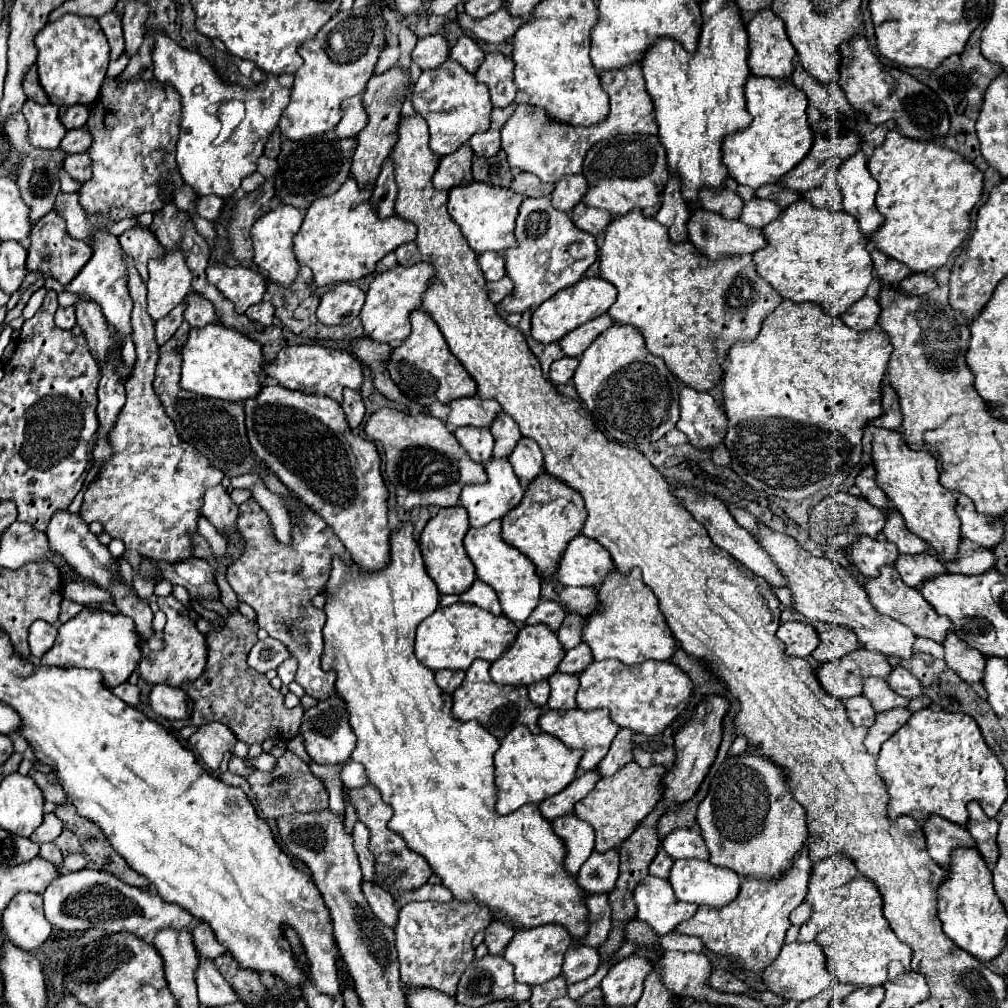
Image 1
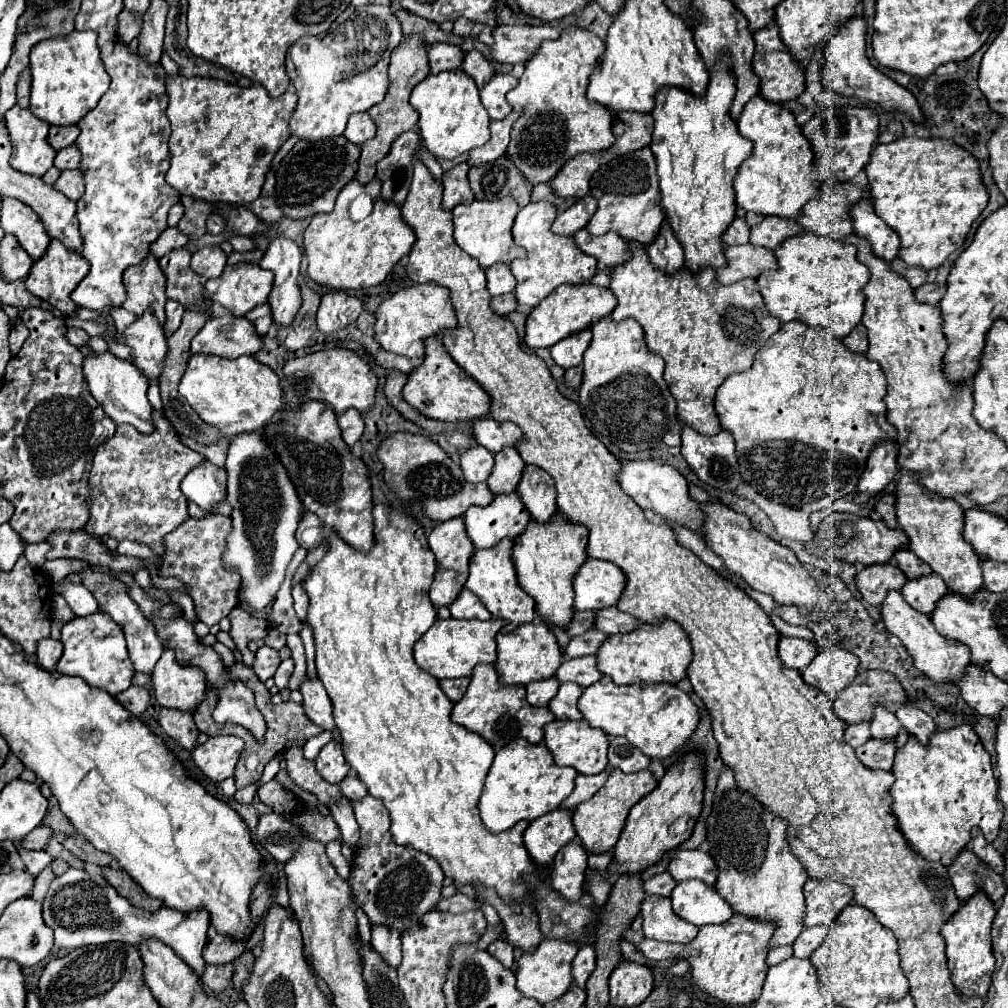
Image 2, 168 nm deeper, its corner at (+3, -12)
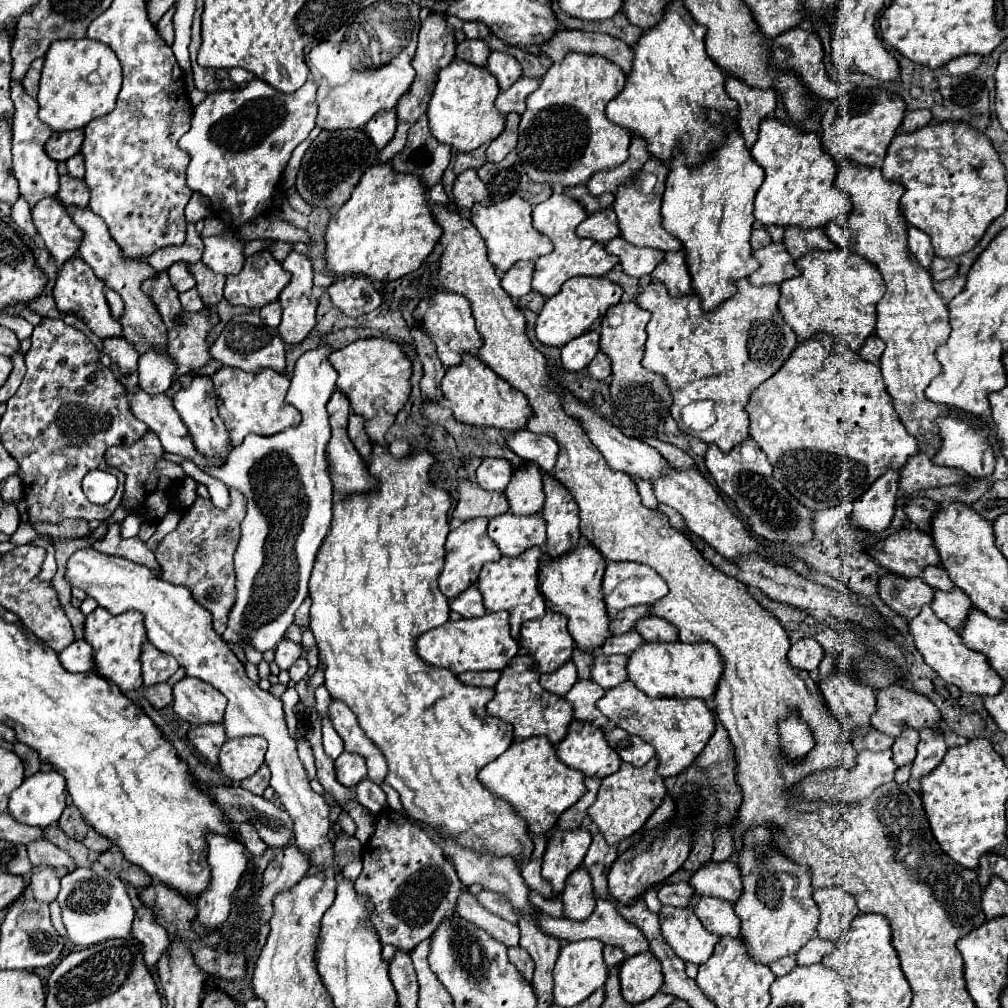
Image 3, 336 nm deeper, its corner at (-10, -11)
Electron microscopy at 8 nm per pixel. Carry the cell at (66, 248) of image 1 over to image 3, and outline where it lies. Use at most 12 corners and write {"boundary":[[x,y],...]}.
{"boundary":[[83,259],[59,271],[53,295],[99,339],[121,337],[105,285]]}

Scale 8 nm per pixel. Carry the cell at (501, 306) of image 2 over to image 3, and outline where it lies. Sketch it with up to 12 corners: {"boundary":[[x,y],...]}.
{"boundary":[[531,291],[519,299],[521,309],[541,311],[545,297]]}

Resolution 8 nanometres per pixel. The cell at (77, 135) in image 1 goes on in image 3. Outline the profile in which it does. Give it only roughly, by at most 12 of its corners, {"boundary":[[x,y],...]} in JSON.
{"boundary":[[83,155],[67,159],[67,171],[75,179],[83,179]]}

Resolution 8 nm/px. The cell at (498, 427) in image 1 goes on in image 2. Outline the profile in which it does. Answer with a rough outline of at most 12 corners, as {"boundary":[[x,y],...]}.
{"boundary":[[514,448],[494,454],[486,480],[494,494],[514,492],[524,460]]}

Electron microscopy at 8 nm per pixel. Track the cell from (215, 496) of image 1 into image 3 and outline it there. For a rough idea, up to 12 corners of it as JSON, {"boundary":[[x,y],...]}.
{"boundary":[[195,375],[173,407],[203,455],[229,455],[211,377]]}

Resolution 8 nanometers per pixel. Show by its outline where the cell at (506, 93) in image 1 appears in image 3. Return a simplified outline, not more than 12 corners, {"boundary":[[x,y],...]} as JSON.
{"boundary":[[521,77],[501,91],[495,107],[507,115],[523,113],[525,101],[539,87],[537,79]]}

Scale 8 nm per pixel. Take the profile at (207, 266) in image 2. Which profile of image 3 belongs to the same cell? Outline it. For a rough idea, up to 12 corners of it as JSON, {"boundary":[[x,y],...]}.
{"boundary":[[317,85],[215,91],[179,139],[187,187],[227,233],[203,263],[243,269],[239,229],[273,211]]}

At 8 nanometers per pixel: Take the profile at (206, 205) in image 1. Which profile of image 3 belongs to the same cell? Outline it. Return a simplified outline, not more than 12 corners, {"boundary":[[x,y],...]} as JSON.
{"boundary":[[275,241],[269,251],[281,263],[291,251],[293,243]]}

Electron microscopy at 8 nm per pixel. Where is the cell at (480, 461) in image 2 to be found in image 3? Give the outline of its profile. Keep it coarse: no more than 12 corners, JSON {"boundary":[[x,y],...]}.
{"boundary":[[485,459],[477,483],[485,491],[503,493],[513,467],[507,459]]}

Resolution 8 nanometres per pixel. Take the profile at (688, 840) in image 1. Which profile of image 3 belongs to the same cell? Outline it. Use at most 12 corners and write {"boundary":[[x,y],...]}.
{"boundary":[[733,861],[707,863],[689,881],[699,895],[737,903],[743,893]]}

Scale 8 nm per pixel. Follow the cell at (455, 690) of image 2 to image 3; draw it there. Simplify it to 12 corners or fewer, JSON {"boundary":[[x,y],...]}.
{"boundary":[[467,671],[463,683],[495,687],[501,671]]}

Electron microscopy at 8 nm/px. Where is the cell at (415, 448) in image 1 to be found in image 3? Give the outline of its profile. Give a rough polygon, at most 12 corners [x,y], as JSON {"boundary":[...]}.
{"boundary":[[459,481],[453,511],[461,521],[493,519],[509,511],[503,493]]}

